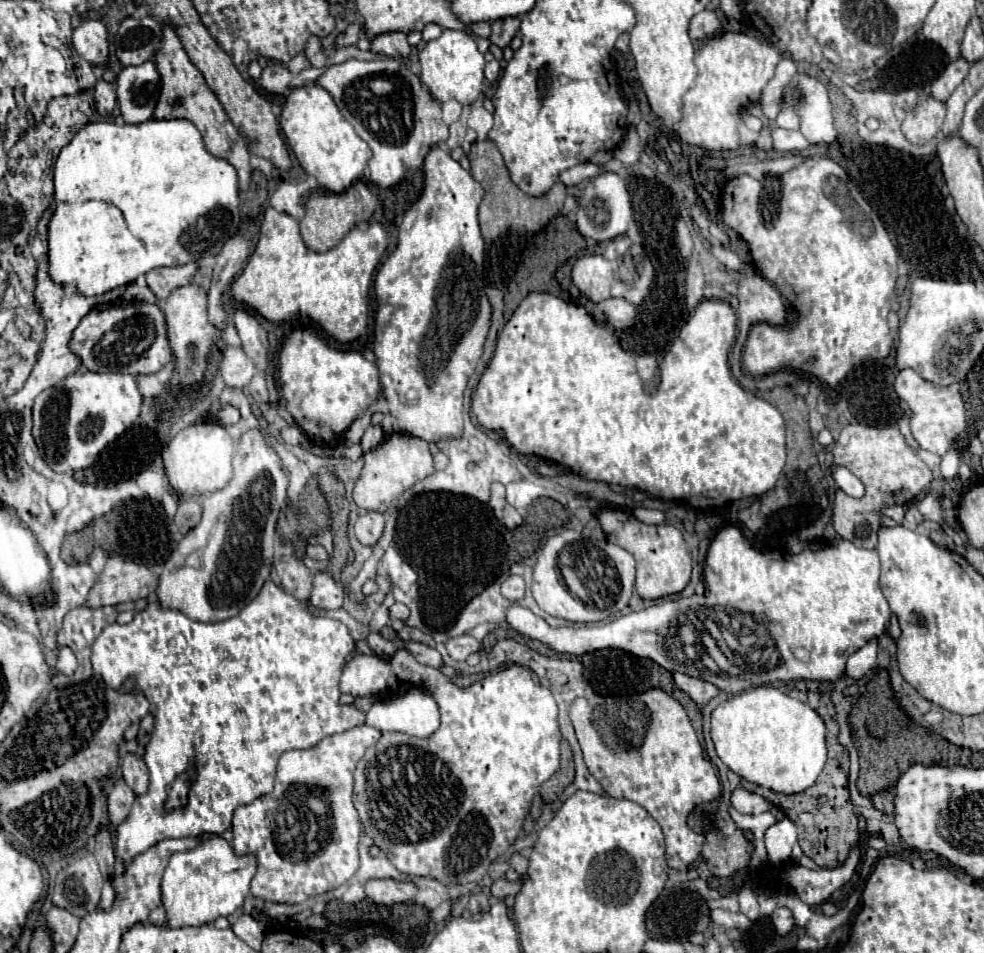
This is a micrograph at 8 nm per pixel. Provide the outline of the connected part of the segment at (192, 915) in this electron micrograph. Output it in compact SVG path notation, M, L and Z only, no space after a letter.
M211 835L191 851L173 853L161 881L163 907L169 927L205 925L219 915L227 917L237 911L249 895L249 883L257 873L257 857L253 853L237 855L233 845L221 835Z

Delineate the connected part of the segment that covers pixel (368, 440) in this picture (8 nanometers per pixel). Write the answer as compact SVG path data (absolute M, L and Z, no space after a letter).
M371 425L371 427L363 433L363 437L361 437L361 449L363 449L363 453L369 453L369 449L375 449L381 439L383 439L381 427L373 427L373 425Z

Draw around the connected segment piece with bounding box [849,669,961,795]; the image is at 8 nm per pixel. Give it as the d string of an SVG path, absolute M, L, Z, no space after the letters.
M877 669L877 673L867 683L865 693L853 705L853 711L849 713L849 725L851 725L853 741L859 749L861 771L859 771L857 787L863 795L873 795L875 791L881 791L893 785L897 777L913 763L951 765L951 763L957 763L961 755L959 747L945 741L939 733L917 725L905 713L905 709L901 709L893 693L893 687L889 683L889 677L883 677L881 669Z

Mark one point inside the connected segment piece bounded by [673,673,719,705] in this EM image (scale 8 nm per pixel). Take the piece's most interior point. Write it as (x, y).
(701, 691)

